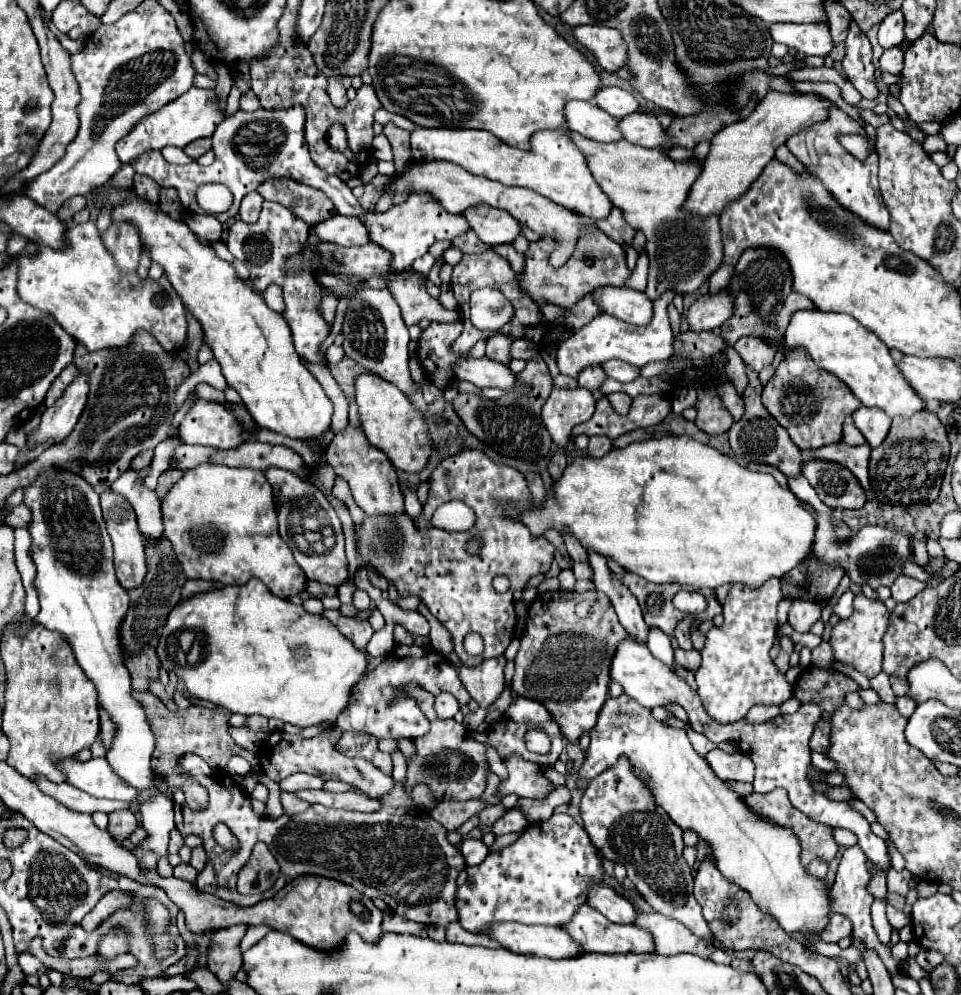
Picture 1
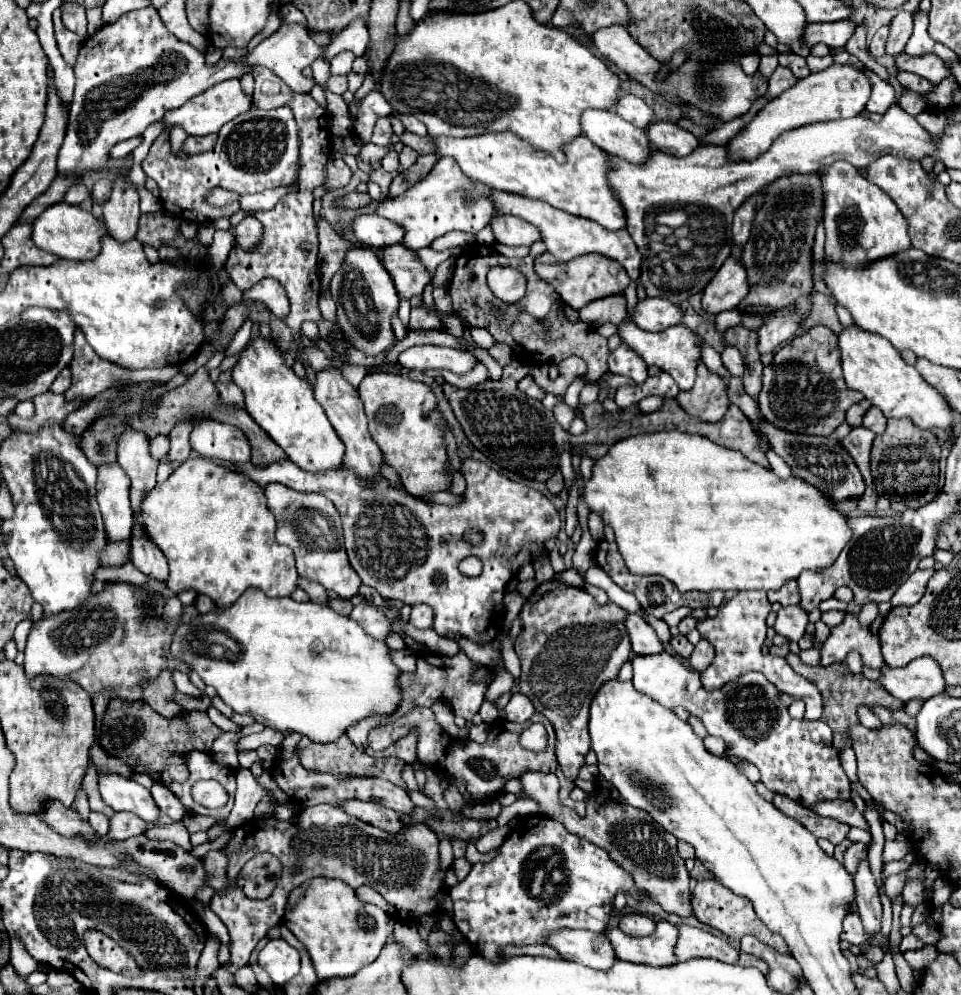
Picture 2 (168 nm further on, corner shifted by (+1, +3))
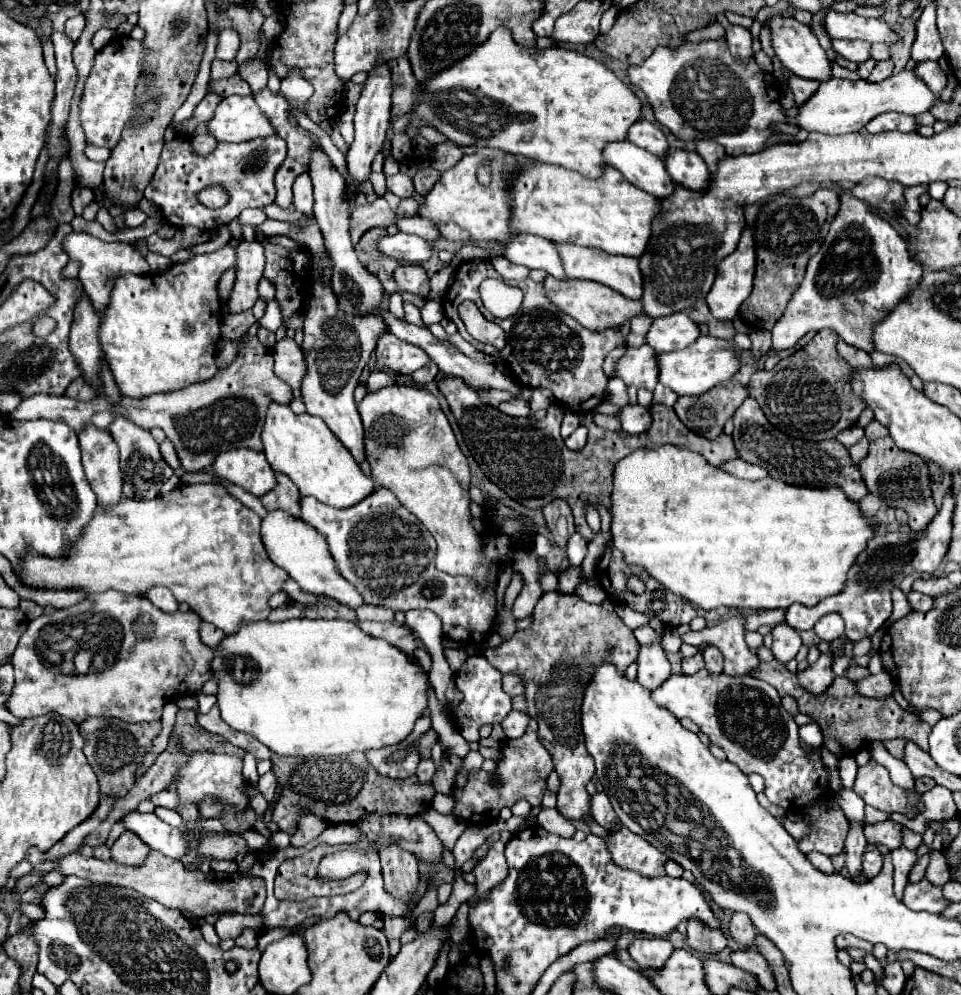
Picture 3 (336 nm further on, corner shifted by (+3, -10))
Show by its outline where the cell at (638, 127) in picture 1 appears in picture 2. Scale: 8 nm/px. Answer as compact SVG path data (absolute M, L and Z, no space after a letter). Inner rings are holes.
M655 121L645 131L653 149L673 155L673 157L685 157L693 153L699 147L699 141L693 133L681 129L677 123L663 123Z

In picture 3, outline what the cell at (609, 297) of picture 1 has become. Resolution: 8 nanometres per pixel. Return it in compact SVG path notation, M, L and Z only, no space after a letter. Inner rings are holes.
M679 312L655 318L647 332L647 344L655 352L671 352L687 348L699 334L699 326L685 312Z

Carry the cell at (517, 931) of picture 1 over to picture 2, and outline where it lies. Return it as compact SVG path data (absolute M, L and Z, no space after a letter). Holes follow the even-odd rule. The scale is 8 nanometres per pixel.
M559 929L549 935L547 945L557 949L565 959L599 971L609 971L617 961L613 945L603 933Z

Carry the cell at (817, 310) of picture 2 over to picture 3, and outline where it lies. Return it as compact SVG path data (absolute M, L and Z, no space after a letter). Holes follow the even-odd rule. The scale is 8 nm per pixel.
M843 340L837 342L837 352L839 352L851 366L855 366L855 368L873 366L873 364L871 364L871 358L869 358L867 352L863 352L863 350L859 350L859 348L855 348L855 346L843 342Z

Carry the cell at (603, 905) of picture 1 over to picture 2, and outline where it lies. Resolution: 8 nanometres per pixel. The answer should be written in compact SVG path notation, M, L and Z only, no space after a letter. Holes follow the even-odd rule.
M633 913L633 915L625 915L621 917L621 931L631 935L631 937L647 937L655 931L655 921L647 915L639 915L639 913Z

